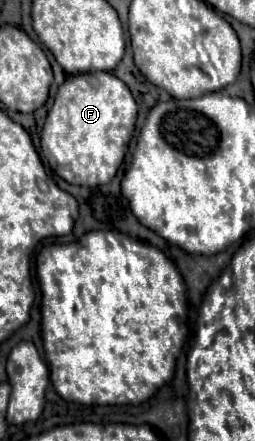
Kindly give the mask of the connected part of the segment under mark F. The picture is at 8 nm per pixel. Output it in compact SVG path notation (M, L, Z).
M92 71L92 73L78 73L70 75L56 93L54 107L50 109L42 135L40 135L40 147L42 155L46 157L48 165L56 171L58 177L72 185L84 185L84 187L96 187L102 183L108 183L114 179L118 167L124 161L124 155L128 151L130 139L134 135L138 117L138 103L134 101L128 85L118 79L110 71Z

